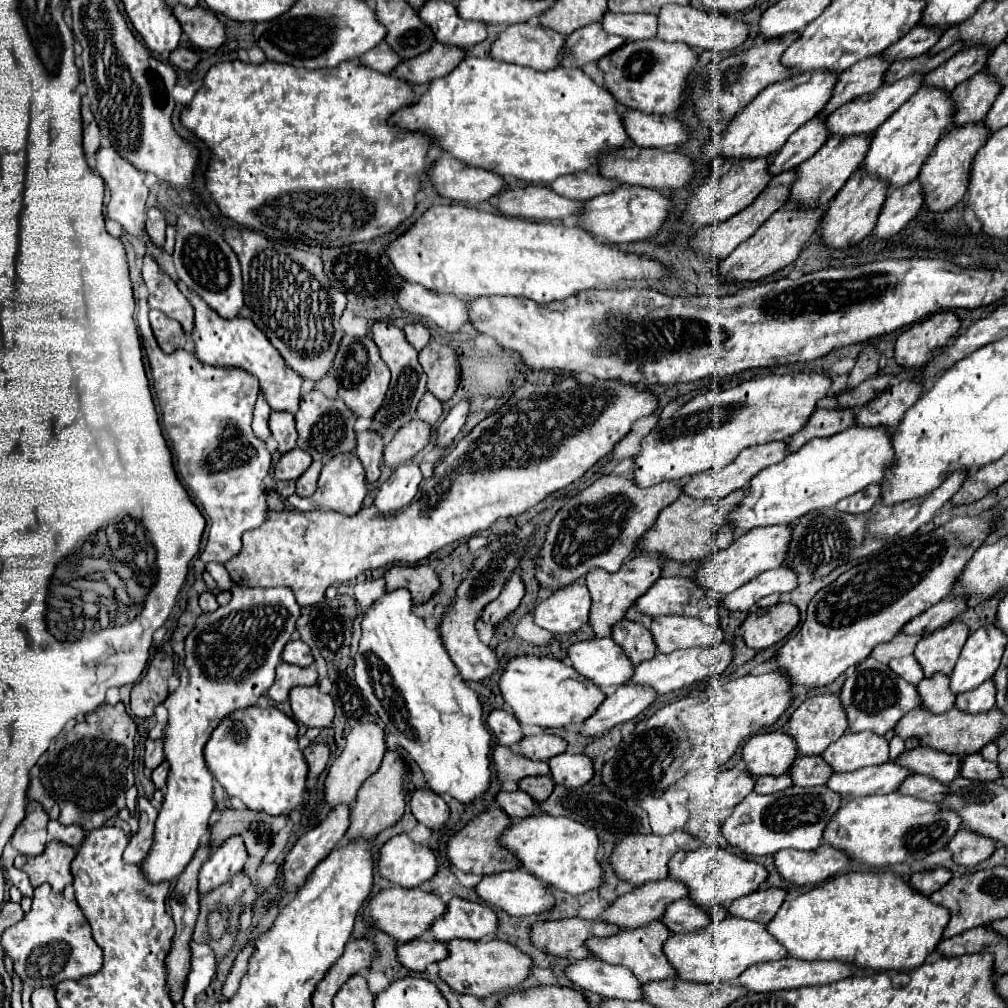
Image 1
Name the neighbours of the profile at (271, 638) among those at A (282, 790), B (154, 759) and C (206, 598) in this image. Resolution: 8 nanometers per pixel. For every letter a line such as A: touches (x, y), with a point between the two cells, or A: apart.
A: touches (212, 731)
B: touches (162, 748)
C: touches (211, 611)

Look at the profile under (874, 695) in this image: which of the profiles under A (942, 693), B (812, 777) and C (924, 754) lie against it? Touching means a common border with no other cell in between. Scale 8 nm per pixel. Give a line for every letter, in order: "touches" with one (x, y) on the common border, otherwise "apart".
A: touches (918, 694)
B: apart
C: apart

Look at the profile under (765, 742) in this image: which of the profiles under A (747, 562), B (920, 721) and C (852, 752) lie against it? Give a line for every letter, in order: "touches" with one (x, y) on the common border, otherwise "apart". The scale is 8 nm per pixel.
A: apart
B: apart
C: apart

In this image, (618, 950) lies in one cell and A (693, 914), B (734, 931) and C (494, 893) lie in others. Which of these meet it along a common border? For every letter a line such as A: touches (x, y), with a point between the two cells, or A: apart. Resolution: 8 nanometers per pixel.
A: touches (665, 926)
B: touches (666, 957)
C: apart

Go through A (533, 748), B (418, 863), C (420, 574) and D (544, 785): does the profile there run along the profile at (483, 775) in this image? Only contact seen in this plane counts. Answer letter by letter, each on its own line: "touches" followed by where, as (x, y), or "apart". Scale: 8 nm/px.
A: apart
B: apart
C: touches (404, 588)
D: apart

